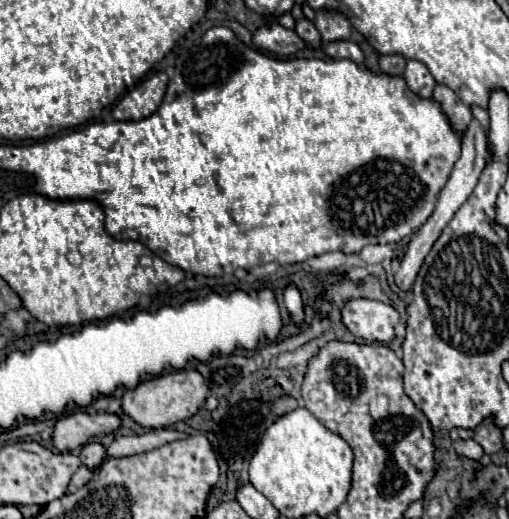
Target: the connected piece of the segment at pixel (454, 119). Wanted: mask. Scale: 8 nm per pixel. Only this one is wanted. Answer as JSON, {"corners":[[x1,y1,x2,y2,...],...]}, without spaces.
{"corners":[[437,85,433,91,433,99,441,103,445,115,451,119,453,129,463,133,473,115,471,115,471,109,457,97,457,93,451,91,447,85]]}

